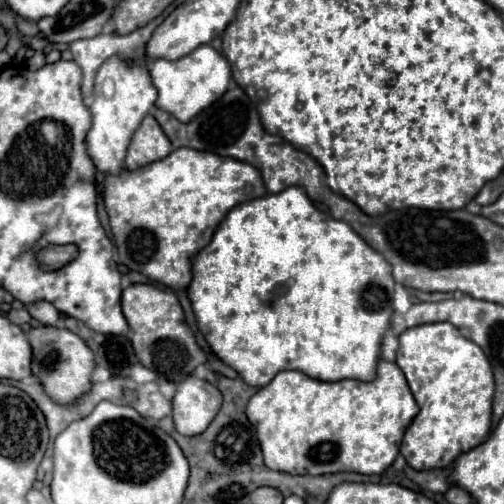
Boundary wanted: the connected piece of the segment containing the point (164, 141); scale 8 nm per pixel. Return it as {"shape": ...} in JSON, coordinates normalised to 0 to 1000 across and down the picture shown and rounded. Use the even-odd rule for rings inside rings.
{"shape":[[[294,226],[282,238],[278,254],[270,258],[270,266],[254,290],[246,329],[254,337],[270,337],[270,333],[282,333],[282,329],[294,329],[302,321],[329,313],[337,302],[341,302],[337,278],[321,262],[321,254],[313,254],[313,242],[306,238],[306,230]]]}

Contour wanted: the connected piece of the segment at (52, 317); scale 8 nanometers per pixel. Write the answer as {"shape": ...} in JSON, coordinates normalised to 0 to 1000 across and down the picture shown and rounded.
{"shape":[[[71,599],[56,607],[63,631],[71,631],[83,647],[119,647],[123,623],[99,599]]]}

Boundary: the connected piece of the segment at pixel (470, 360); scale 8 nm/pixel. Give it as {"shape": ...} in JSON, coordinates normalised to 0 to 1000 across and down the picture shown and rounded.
{"shape":[[[865,639],[865,643],[837,643],[810,651],[794,663],[794,690],[786,698],[786,722],[798,730],[810,766],[833,806],[833,817],[810,845],[794,901],[821,933],[861,933],[861,929],[889,929],[917,897],[929,897],[956,881],[972,857],[976,833],[976,786],[980,786],[980,746],[976,726],[960,698],[937,675],[921,671],[909,651],[893,639]]]}

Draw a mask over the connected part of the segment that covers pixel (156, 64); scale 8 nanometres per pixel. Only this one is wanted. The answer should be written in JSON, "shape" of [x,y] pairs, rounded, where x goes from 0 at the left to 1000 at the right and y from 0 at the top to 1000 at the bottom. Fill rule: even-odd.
{"shape":[[[417,87],[393,91],[385,103],[361,111],[357,119],[306,119],[298,131],[298,155],[313,183],[310,210],[365,246],[381,242],[401,218],[417,214],[429,198],[437,198],[460,167],[456,123]]]}

